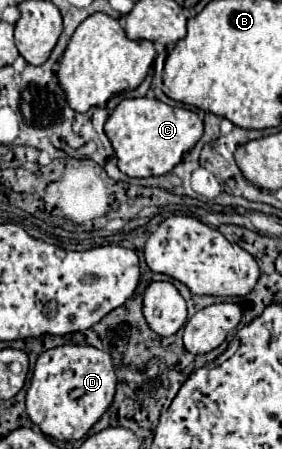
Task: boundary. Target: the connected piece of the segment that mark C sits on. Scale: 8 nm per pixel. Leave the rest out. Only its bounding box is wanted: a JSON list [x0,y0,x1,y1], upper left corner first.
[105,99,203,177]

